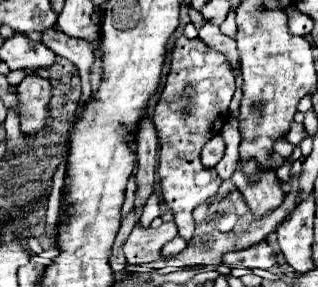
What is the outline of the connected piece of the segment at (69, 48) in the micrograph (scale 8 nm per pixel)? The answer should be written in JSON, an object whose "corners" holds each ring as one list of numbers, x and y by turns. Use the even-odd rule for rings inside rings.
{"corners":[[47,30,43,32,43,44,47,48,51,48,55,54,71,60,79,74,81,74,81,100,79,100,79,108,83,108,89,100,89,90,91,90,91,68,93,68,93,62,97,58,97,50,93,46,93,42,89,40,83,40,83,38,71,38,63,32,57,32,57,30]]}

